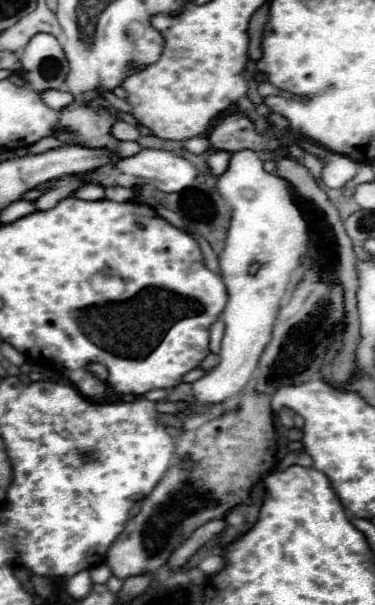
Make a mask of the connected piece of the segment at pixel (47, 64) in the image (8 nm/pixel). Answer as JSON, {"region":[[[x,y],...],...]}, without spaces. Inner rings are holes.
{"region":[[[36,34],[26,48],[22,50],[22,70],[26,72],[26,82],[30,88],[34,88],[36,92],[42,92],[46,88],[64,88],[66,82],[66,74],[68,74],[68,62],[64,56],[64,50],[60,46],[60,42],[52,36],[52,34]]]}

